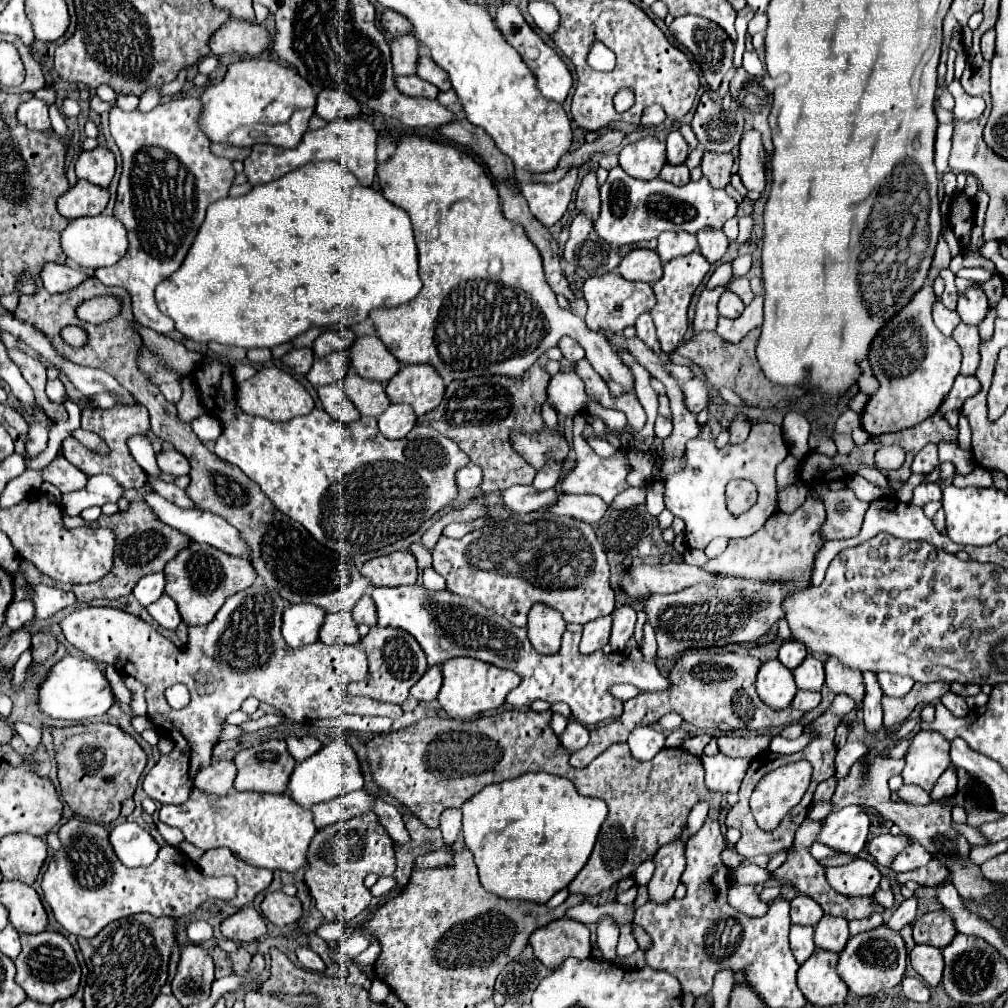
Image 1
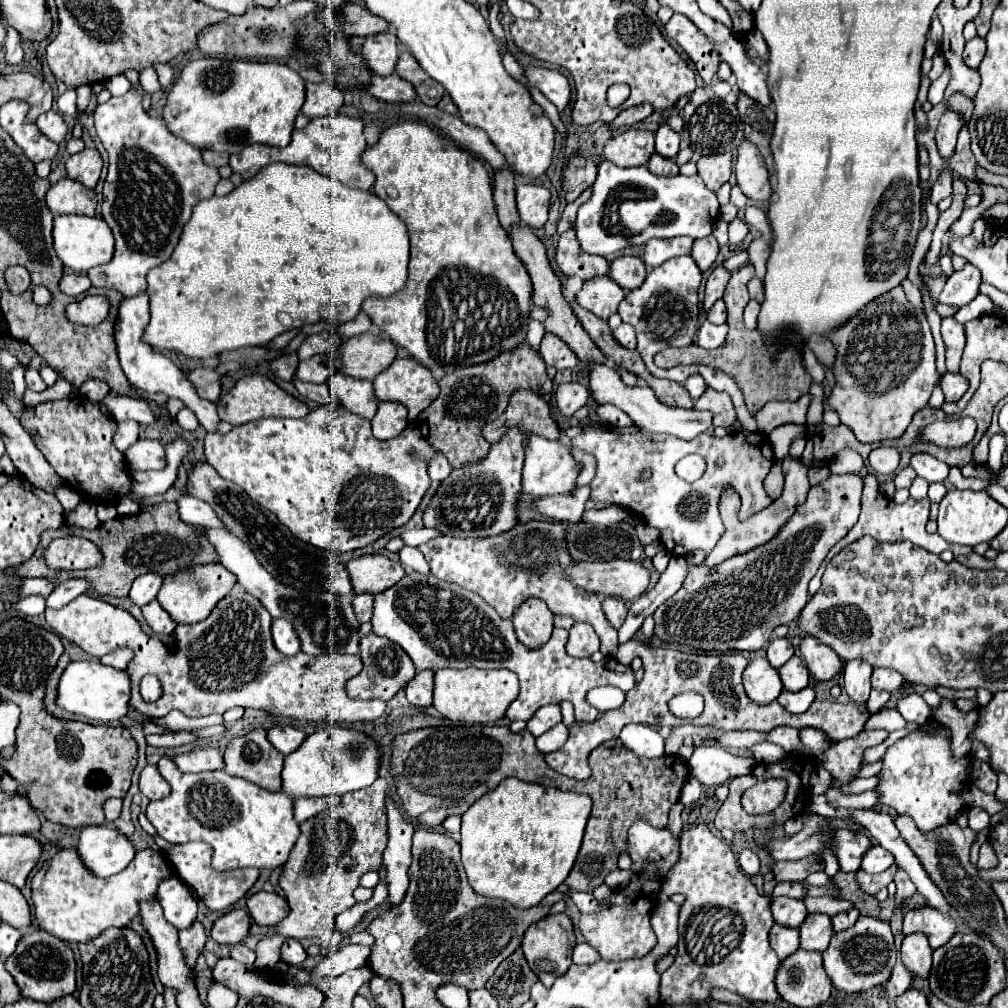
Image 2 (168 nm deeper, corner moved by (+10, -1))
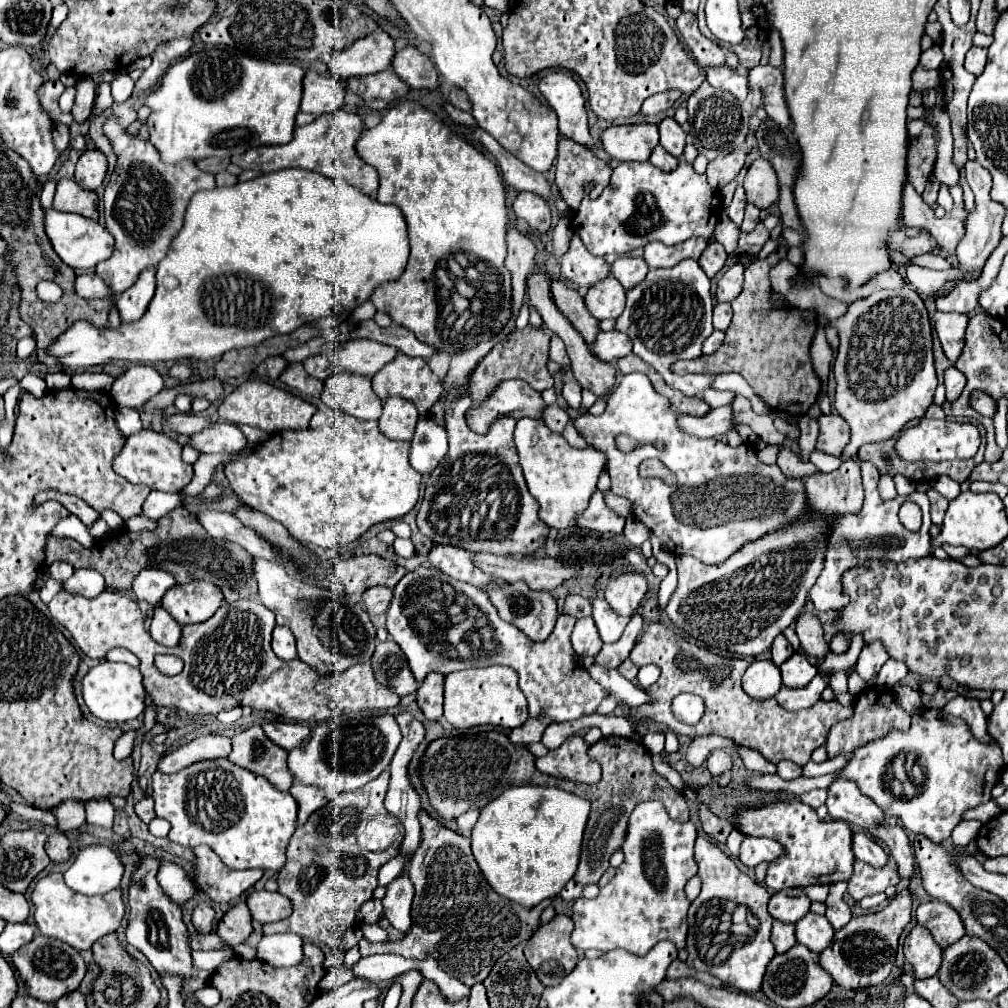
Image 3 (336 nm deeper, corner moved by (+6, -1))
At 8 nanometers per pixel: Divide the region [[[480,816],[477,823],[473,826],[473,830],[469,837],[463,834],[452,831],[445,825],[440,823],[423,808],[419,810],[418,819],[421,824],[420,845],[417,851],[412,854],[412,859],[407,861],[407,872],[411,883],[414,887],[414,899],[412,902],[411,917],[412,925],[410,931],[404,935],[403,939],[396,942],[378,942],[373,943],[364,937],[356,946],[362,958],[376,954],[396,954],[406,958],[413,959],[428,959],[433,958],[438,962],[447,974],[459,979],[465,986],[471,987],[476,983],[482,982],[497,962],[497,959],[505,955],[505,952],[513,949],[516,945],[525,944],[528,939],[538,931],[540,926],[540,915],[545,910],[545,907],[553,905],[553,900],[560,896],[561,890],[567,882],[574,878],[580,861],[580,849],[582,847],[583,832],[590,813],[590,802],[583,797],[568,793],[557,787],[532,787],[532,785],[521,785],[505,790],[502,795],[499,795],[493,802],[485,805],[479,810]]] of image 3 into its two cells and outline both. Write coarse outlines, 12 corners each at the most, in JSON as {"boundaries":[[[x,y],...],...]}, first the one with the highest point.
{"boundaries":[[[521,785],[469,838],[495,893],[553,901],[579,865],[590,802]],[[419,810],[410,931],[362,958],[433,958],[465,986],[538,931],[469,837]]]}

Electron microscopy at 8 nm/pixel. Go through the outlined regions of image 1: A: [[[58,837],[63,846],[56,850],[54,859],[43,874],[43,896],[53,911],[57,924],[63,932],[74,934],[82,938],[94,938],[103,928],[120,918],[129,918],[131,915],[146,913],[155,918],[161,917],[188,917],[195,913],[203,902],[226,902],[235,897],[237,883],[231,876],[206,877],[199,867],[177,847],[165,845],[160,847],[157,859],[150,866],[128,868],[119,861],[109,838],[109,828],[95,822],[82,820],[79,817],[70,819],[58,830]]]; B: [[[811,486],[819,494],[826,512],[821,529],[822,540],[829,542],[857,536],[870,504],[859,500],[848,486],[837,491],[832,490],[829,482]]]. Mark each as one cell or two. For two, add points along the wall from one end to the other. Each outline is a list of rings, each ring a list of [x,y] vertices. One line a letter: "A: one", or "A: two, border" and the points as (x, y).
A: one
B: one

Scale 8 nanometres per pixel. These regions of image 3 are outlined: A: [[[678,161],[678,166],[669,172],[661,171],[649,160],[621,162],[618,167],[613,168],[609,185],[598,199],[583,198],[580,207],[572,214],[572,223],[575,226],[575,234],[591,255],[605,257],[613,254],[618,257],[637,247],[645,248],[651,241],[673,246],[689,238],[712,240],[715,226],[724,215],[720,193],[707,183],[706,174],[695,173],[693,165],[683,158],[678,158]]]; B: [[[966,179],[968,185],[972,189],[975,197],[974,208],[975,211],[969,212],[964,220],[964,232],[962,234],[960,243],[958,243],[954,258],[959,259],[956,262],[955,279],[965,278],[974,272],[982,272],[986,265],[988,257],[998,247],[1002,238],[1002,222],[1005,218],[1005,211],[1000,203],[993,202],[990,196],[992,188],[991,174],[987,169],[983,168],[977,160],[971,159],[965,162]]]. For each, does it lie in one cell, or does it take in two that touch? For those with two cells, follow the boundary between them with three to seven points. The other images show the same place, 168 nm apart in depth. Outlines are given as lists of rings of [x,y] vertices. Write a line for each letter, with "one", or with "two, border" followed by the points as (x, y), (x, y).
A: one
B: one

